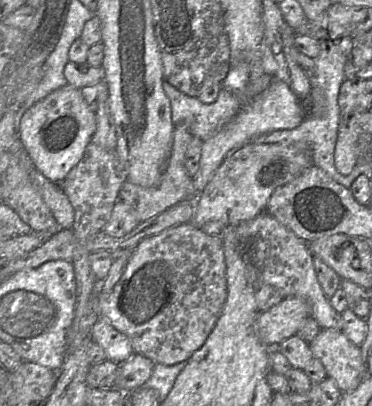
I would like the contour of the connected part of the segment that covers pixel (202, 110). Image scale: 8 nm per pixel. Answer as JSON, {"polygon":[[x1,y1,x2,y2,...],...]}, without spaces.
{"polygon":[[165,80,162,82,162,87,170,100,171,120,174,125,180,122,186,123,192,136,198,137,202,141,206,141,215,135,222,126,235,116,240,107,238,97,224,88,220,89,215,102,205,104,196,97,190,97,180,92]]}

